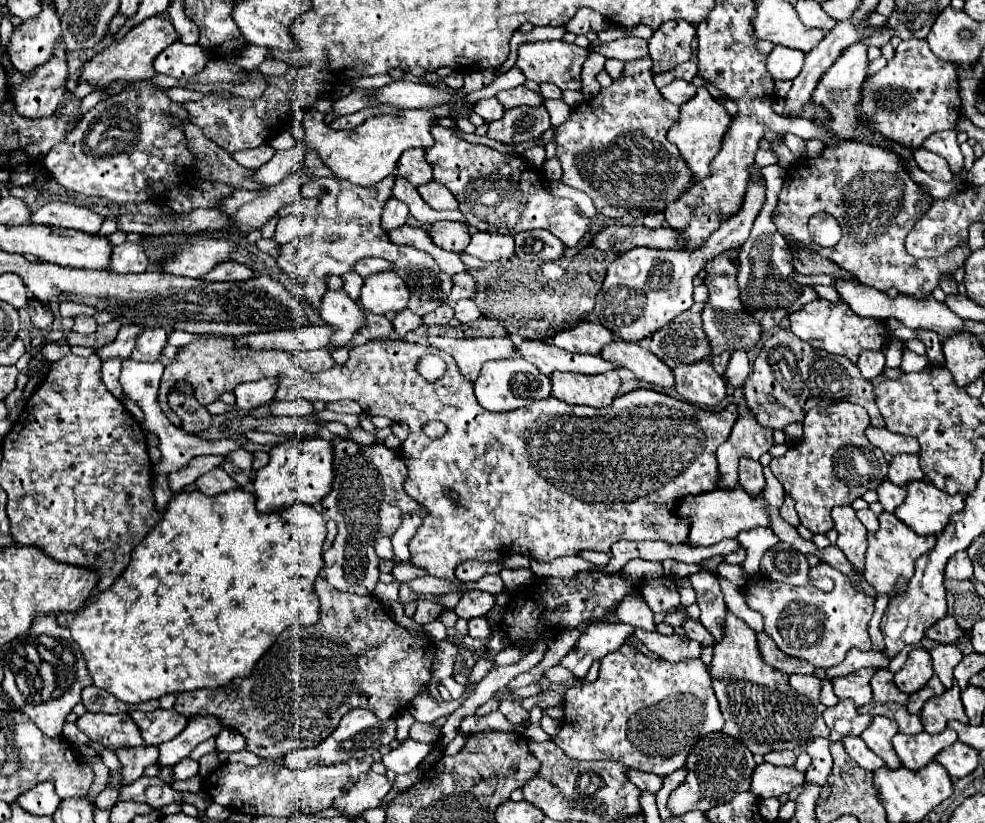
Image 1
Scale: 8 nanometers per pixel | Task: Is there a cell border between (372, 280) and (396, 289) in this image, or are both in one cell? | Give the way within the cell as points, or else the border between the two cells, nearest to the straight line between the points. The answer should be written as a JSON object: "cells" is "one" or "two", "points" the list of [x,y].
{"cells":"one","points":[[387,295]]}

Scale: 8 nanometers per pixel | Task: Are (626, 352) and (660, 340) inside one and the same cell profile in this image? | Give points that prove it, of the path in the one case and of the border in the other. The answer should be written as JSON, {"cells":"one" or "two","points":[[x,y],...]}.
{"cells":"two","points":[[638,342],[641,347],[654,353],[665,365],[672,368]]}

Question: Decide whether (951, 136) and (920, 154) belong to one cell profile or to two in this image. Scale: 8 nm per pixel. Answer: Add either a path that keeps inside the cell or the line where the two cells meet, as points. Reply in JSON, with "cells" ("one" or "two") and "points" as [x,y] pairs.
{"cells":"two","points":[[923,148],[937,153],[937,155],[945,159],[955,177]]}

